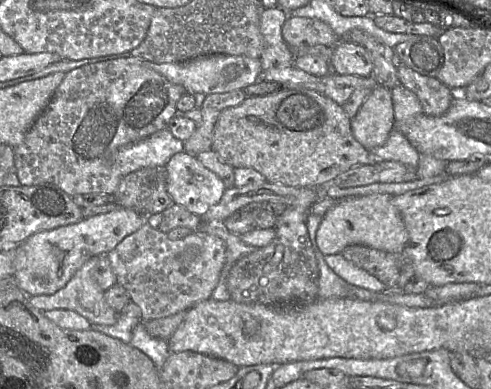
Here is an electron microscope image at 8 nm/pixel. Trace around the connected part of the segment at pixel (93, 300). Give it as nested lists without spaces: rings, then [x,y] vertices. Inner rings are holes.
[[[90,258],[64,288],[52,295],[32,296],[29,298],[30,304],[42,312],[70,310],[83,316],[91,324],[115,325],[119,313],[107,304],[105,291],[95,279],[95,267],[101,258]]]

